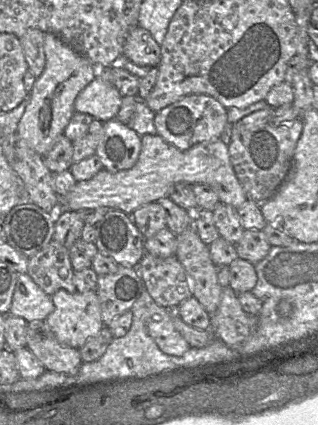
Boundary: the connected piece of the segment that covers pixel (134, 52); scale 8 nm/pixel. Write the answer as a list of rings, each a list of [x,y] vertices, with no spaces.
[[[136,26],[128,32],[122,56],[137,66],[157,67],[161,48],[147,30]]]

